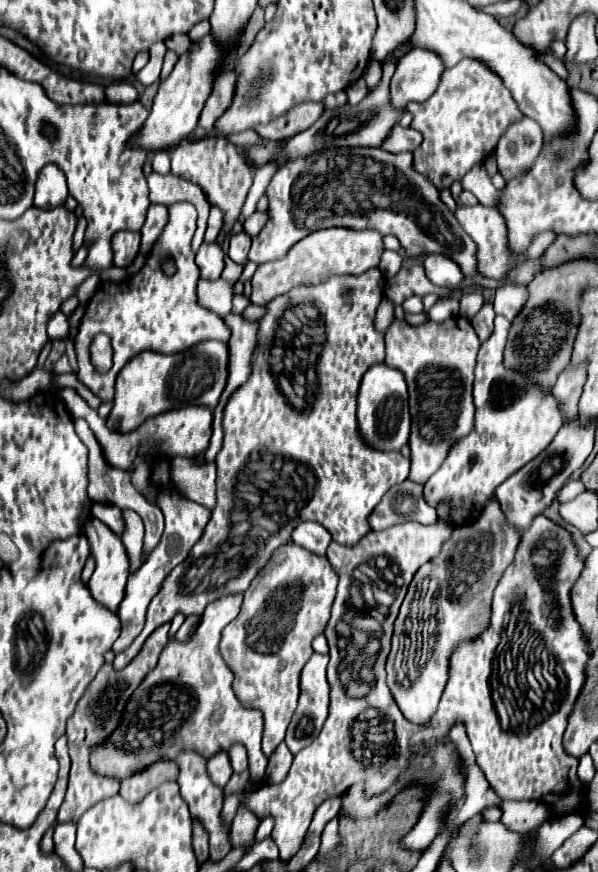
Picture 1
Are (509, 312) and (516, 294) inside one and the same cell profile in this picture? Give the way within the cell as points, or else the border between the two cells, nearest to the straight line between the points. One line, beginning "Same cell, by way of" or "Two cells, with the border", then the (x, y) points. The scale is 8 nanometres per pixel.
Same cell, by way of (505, 302)

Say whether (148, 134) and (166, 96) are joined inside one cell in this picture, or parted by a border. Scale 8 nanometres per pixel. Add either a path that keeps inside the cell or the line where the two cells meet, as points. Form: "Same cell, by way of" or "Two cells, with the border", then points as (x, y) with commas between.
Same cell, by way of (148, 132)

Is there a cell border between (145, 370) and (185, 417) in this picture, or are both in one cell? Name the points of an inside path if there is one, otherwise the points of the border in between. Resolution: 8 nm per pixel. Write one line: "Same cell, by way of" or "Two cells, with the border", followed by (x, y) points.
Two cells, with the border (105, 419), (108, 428), (130, 433), (137, 429), (137, 427), (140, 427), (148, 418), (168, 413), (170, 410), (191, 405), (204, 405), (213, 409)

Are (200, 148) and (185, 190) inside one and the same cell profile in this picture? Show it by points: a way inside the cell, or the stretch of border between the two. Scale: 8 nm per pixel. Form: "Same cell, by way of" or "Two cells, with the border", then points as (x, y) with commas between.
Two cells, with the border (171, 173), (199, 186), (207, 196), (211, 207)

